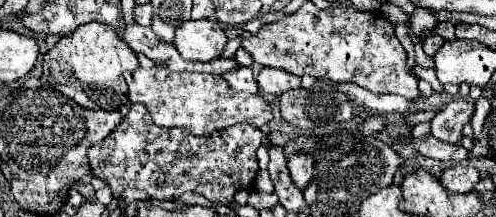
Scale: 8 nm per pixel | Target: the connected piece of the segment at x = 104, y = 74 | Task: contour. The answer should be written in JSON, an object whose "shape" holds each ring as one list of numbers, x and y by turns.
{"shape":[[87,23,77,27,69,37,61,37,61,41,45,53,41,63,43,77,51,87,81,107,103,111,117,111,127,105,123,89,119,91,119,83,125,83,123,69,137,67,139,61,135,51,123,39,119,39,111,27,101,23]]}

